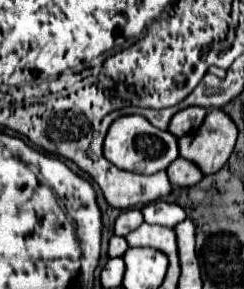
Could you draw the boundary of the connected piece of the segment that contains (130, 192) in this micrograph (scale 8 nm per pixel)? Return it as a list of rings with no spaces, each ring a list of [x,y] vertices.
[[[75,161],[79,169],[87,171],[101,187],[109,205],[129,209],[135,205],[147,205],[173,191],[173,185],[165,171],[153,175],[141,175],[121,171],[109,161]]]

